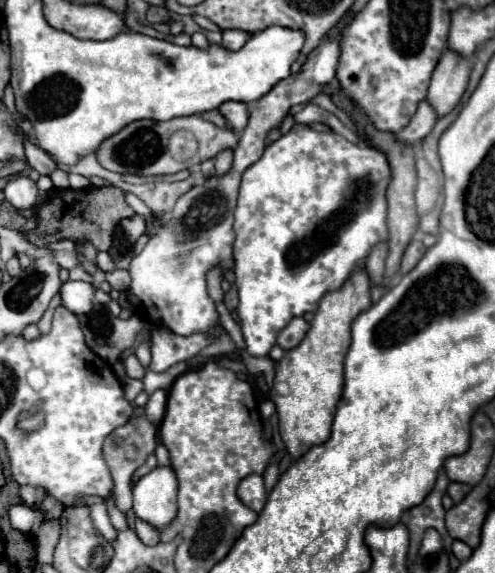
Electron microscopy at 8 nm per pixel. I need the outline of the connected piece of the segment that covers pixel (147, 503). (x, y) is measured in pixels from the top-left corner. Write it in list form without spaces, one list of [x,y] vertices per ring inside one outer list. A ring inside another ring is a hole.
[[[155,467],[133,487],[133,511],[149,525],[163,529],[177,515],[177,479],[171,467]]]

